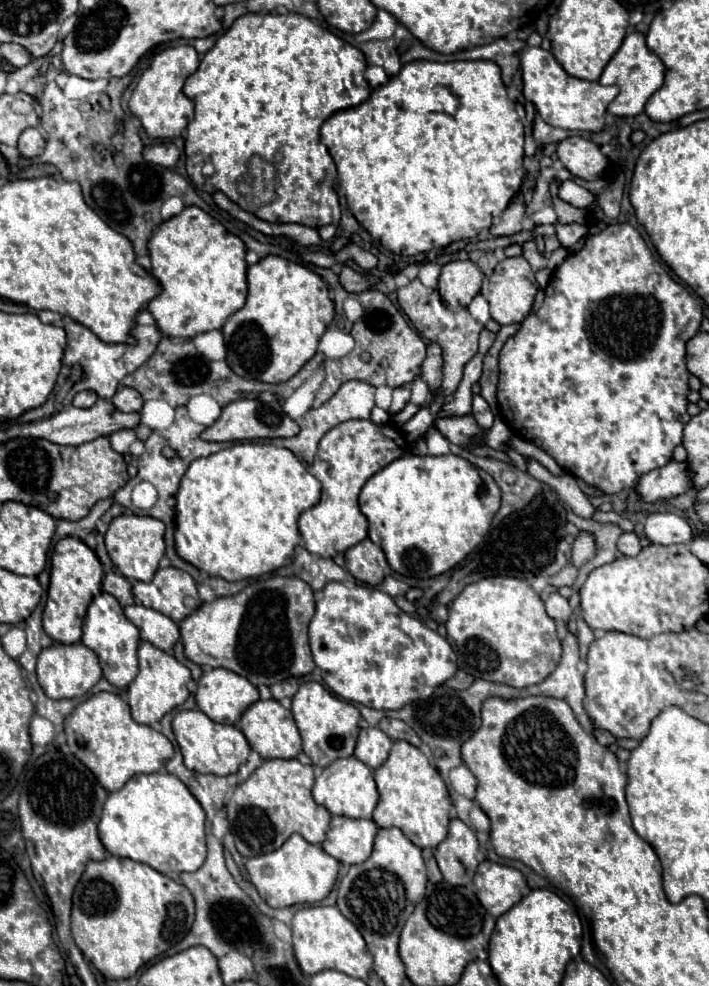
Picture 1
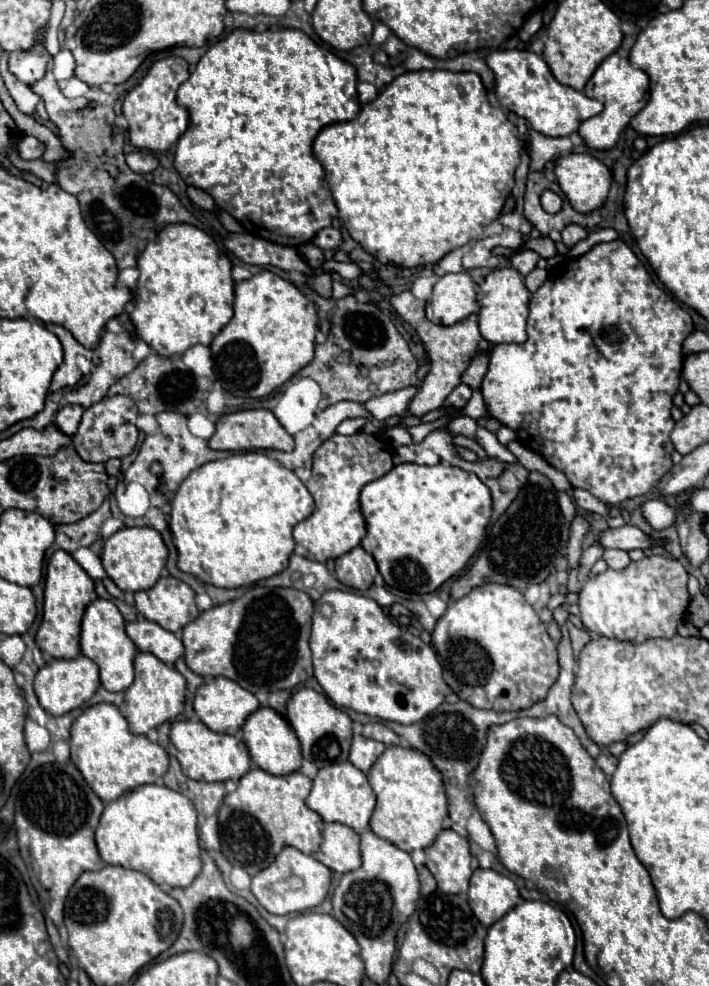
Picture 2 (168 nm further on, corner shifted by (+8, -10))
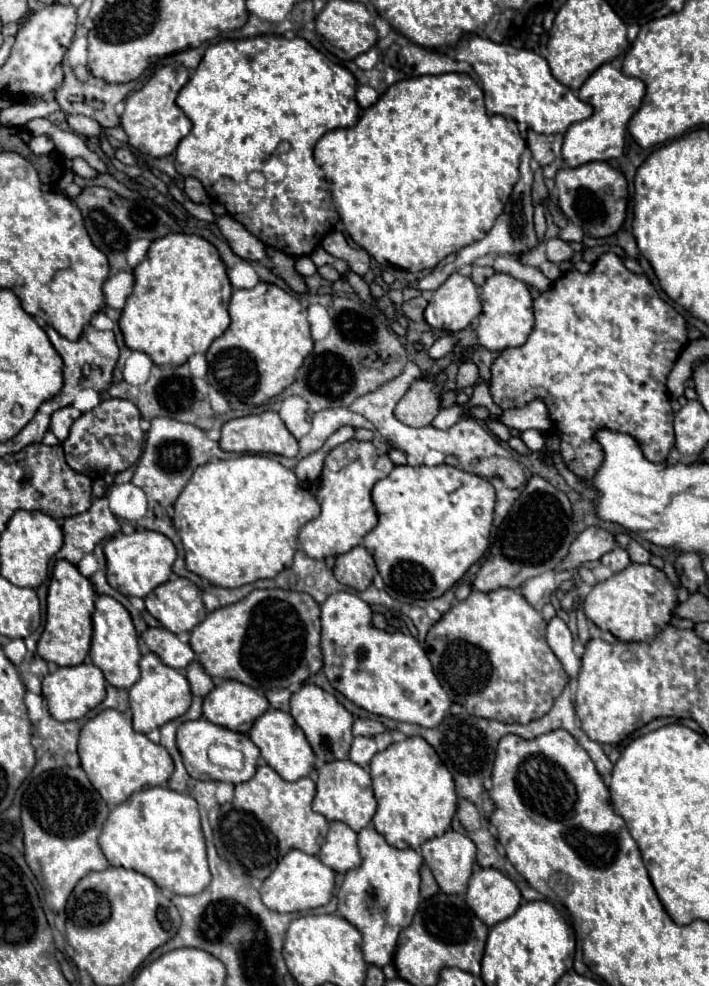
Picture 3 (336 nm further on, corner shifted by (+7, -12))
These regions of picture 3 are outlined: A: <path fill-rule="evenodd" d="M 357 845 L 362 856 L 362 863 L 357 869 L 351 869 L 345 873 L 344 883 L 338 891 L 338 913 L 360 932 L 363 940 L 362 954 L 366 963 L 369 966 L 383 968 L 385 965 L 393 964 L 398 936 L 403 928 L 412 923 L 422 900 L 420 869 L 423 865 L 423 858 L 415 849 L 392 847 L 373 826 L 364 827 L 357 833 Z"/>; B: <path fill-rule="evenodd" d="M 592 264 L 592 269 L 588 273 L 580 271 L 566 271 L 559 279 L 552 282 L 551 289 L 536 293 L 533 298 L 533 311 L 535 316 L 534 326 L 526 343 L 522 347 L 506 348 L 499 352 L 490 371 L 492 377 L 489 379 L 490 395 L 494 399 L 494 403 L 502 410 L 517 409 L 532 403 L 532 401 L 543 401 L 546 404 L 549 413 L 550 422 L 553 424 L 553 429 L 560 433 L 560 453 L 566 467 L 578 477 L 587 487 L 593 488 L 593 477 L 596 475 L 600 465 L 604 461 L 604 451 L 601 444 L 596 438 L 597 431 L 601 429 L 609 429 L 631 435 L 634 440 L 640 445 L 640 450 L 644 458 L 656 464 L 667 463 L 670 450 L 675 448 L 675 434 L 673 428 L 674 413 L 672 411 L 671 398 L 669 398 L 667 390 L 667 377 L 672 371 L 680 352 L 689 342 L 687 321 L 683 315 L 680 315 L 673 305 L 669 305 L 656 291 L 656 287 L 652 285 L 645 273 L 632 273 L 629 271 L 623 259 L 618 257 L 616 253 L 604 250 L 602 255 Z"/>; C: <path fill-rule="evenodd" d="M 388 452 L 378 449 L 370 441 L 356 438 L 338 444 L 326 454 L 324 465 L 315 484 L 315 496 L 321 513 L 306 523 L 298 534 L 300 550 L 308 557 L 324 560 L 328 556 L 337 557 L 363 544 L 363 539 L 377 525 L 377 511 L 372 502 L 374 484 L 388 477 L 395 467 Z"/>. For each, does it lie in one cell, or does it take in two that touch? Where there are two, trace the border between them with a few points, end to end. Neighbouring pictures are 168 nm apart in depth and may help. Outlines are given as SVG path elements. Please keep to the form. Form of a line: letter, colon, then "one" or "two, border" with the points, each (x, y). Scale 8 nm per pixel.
A: one
B: one
C: one

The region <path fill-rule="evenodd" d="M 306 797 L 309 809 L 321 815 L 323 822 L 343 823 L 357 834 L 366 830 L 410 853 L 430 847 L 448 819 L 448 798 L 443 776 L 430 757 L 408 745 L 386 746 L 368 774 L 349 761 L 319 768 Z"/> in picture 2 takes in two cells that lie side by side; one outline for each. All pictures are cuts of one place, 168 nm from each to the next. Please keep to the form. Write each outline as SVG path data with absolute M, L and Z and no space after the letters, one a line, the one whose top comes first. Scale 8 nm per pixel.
M408 745L386 746L368 772L368 781L376 795L369 830L410 853L430 847L448 819L448 798L443 776L430 757Z
M349 761L331 763L331 766L318 770L319 773L312 780L312 789L306 797L307 807L319 813L323 822L343 823L355 830L357 834L368 830L376 804L376 795L368 781L368 774L357 769Z

